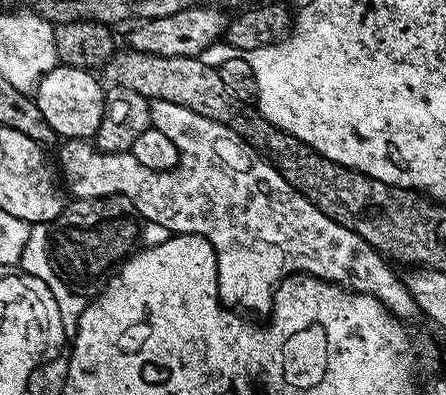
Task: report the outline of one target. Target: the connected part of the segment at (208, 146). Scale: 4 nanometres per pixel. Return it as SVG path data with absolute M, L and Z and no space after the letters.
M153 101L151 107L151 129L166 132L166 136L179 152L178 164L172 169L156 170L143 167L135 160L131 151L101 153L86 142L66 144L58 154L60 166L58 160L57 163L65 191L73 199L126 196L144 222L159 224L170 234L202 235L217 250L231 249L243 243L247 237L258 238L261 245L280 242L284 250L292 250L292 255L300 254L300 261L295 265L297 271L313 274L324 282L333 282L335 286L342 286L354 294L369 294L401 320L408 320L412 313L417 313L415 300L404 286L401 275L396 275L391 270L393 267L389 259L370 244L366 244L366 240L362 240L358 232L342 228L342 224L318 212L318 208L314 208L310 200L306 200L306 196L299 194L273 166L264 161L257 150L250 148L237 134L230 132L230 128L206 116L198 116L198 112L190 112L190 108L182 108L182 104Z

